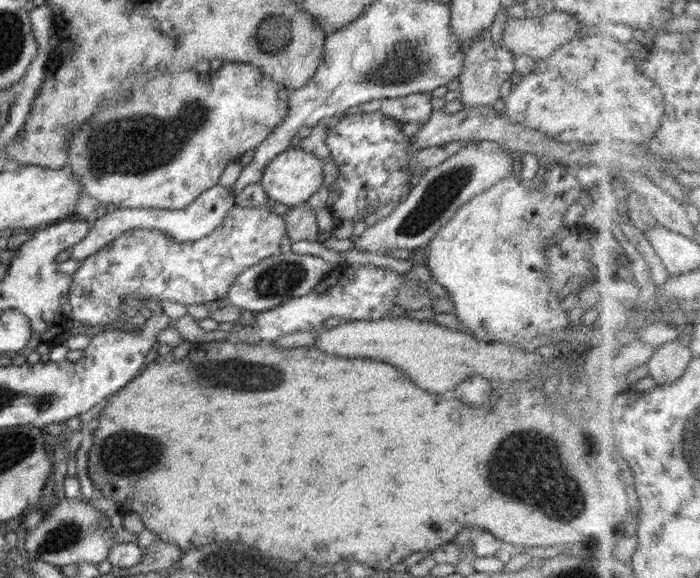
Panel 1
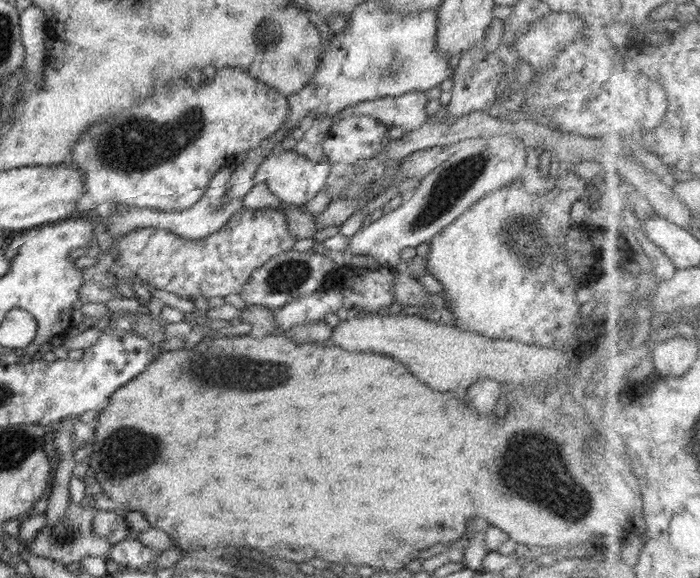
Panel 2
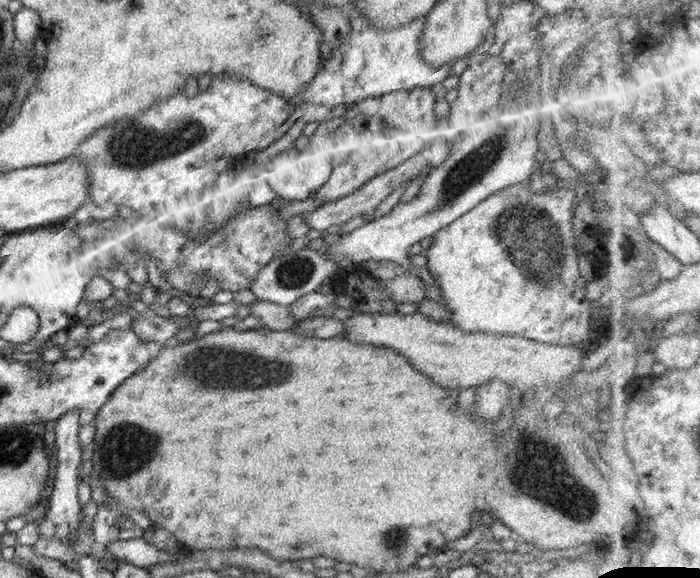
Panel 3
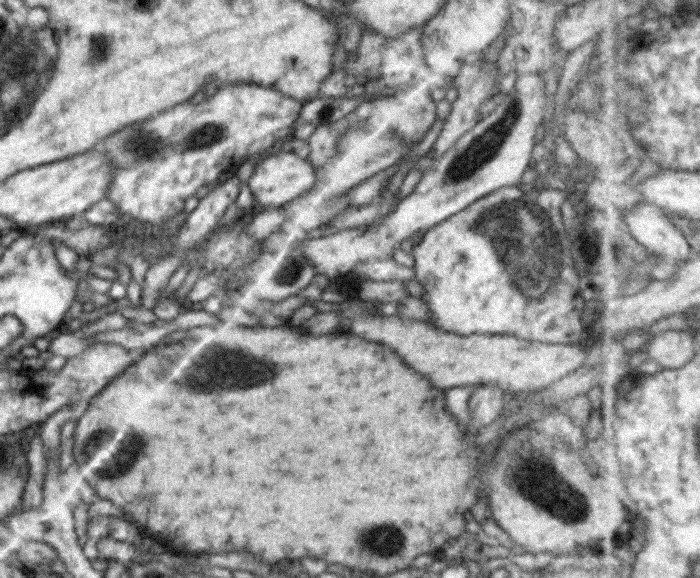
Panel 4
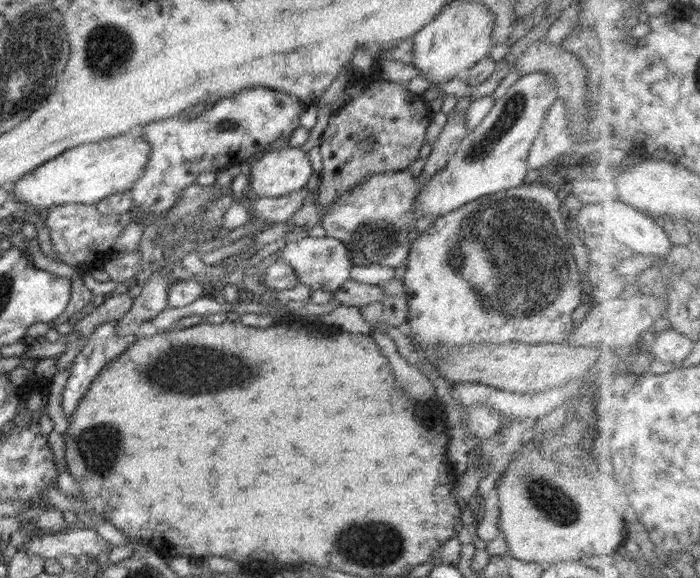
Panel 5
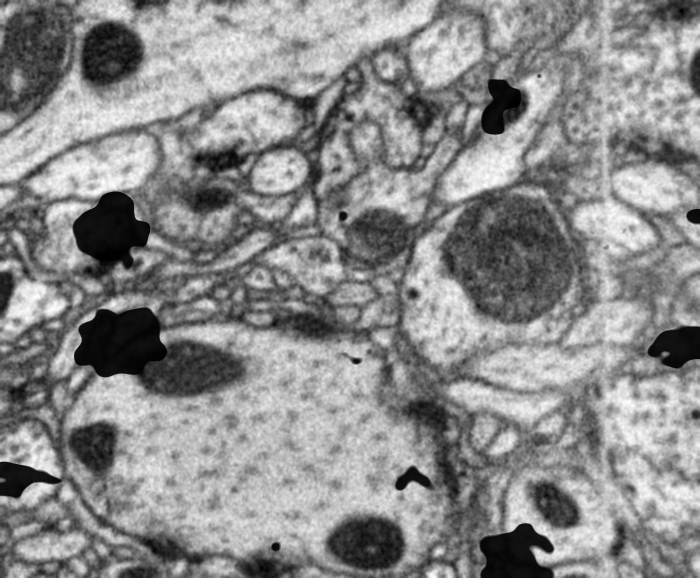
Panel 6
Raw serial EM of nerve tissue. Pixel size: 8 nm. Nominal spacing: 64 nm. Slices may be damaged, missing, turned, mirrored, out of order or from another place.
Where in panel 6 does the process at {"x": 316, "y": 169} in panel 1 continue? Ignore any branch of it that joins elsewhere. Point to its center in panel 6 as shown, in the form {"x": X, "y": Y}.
{"x": 279, "y": 171}

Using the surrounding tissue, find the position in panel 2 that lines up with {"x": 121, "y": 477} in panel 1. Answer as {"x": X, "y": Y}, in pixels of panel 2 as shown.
{"x": 128, "y": 475}

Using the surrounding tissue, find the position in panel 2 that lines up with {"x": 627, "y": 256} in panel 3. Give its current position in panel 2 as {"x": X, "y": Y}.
{"x": 622, "y": 258}

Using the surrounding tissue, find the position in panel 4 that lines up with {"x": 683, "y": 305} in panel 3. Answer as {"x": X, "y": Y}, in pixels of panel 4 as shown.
{"x": 674, "y": 306}

